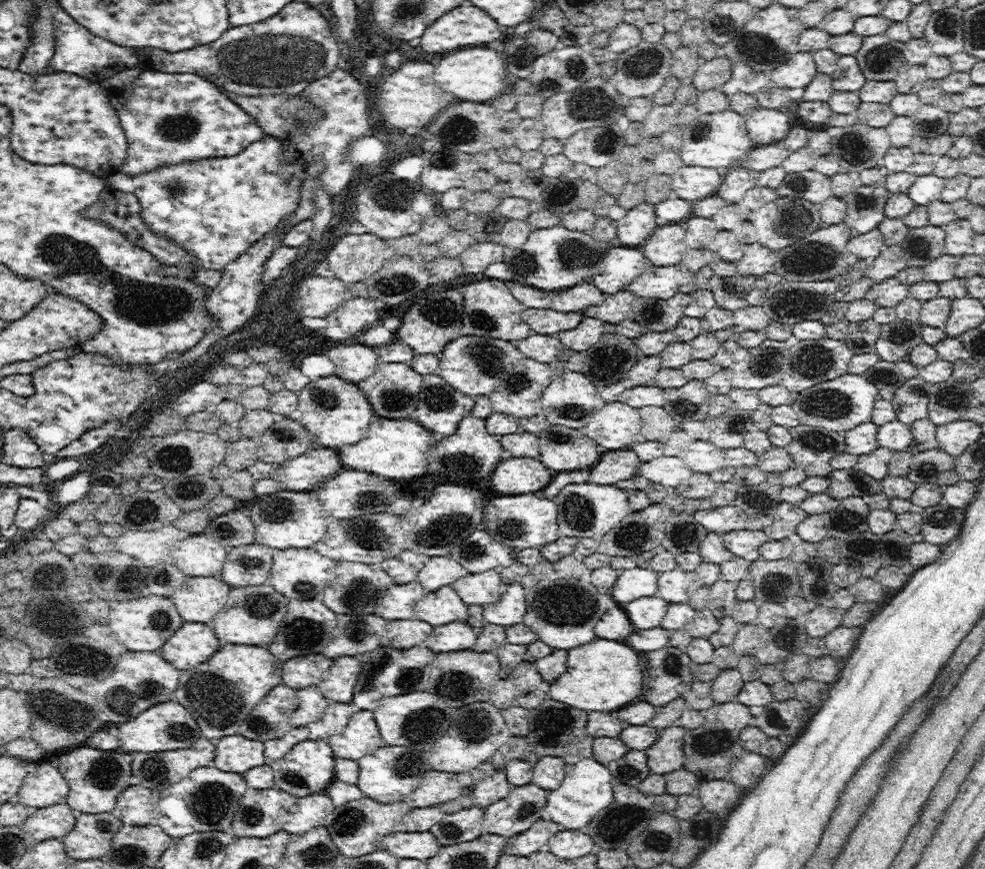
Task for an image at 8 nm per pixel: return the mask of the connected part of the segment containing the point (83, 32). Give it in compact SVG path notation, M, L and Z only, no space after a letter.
M61 6L55 8L53 23L55 28L55 54L50 65L57 72L66 72L98 82L105 82L114 74L136 67L140 62L135 49L114 44L101 36L92 34L85 26L74 20Z

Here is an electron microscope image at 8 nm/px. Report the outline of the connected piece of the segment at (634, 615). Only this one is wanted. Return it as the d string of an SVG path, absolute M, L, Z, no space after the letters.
M655 595L630 602L625 612L636 630L648 630L661 624L668 606L669 603L665 599Z

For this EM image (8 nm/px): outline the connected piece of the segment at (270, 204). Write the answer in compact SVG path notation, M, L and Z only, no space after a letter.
M263 135L252 144L248 144L236 156L164 164L138 176L128 176L125 172L118 171L108 176L107 184L122 193L134 194L140 202L140 217L146 223L146 227L154 235L170 239L194 256L190 268L160 264L158 271L170 277L192 279L200 267L222 272L227 264L242 256L257 240L283 224L286 216L292 214L300 205L300 192L302 192L300 186L305 175L305 167L297 160L287 162L283 158L284 146L281 139Z

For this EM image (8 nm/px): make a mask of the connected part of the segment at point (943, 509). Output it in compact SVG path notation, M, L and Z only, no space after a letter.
M942 498L934 506L919 511L923 518L921 534L925 542L943 547L959 536L965 509L952 508Z

